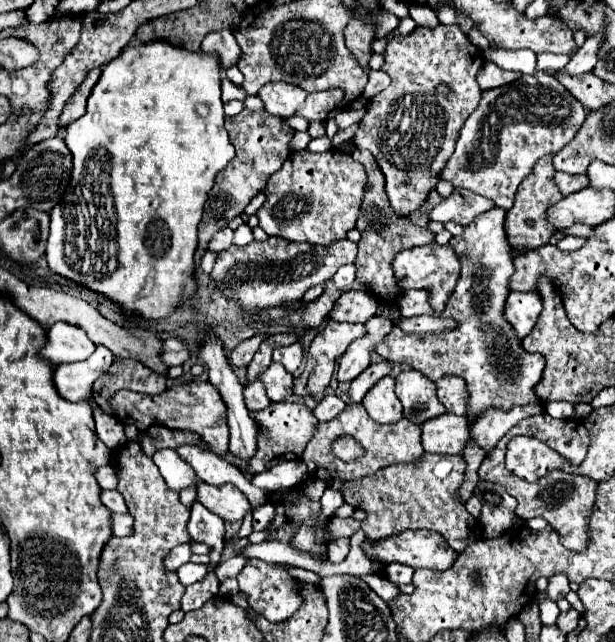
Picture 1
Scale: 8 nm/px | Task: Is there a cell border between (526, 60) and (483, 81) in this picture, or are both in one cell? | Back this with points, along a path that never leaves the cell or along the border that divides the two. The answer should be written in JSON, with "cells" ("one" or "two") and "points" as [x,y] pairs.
{"cells":"two","points":[[485,62],[492,62],[494,63],[494,65],[500,67],[500,69],[505,69],[506,71],[513,71],[523,74]]}

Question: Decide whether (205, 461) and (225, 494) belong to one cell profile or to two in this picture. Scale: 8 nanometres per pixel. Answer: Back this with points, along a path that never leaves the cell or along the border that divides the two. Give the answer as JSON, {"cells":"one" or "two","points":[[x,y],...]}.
{"cells":"two","points":[[200,481],[204,480],[206,483],[215,486],[220,486],[224,483],[236,485],[250,502],[250,510],[244,517],[243,522],[241,522]]}

